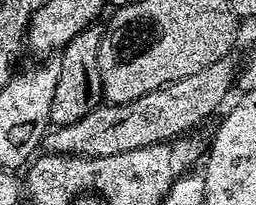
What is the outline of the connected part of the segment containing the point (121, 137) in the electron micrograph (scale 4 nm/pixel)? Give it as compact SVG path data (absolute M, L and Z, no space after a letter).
M233 60L217 61L196 75L176 79L140 99L128 103L99 103L84 119L76 123L51 128L44 138L44 145L51 153L68 153L83 157L103 157L124 151L155 145L161 141L172 141L194 131L205 117L218 109L218 104L229 95L236 81L236 65Z

